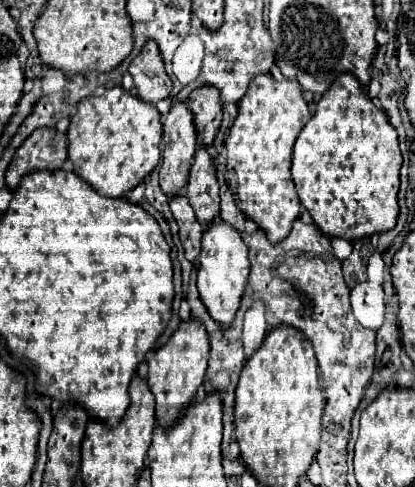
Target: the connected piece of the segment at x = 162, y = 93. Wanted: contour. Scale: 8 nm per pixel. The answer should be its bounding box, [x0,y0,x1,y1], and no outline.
[129,40,173,104]

